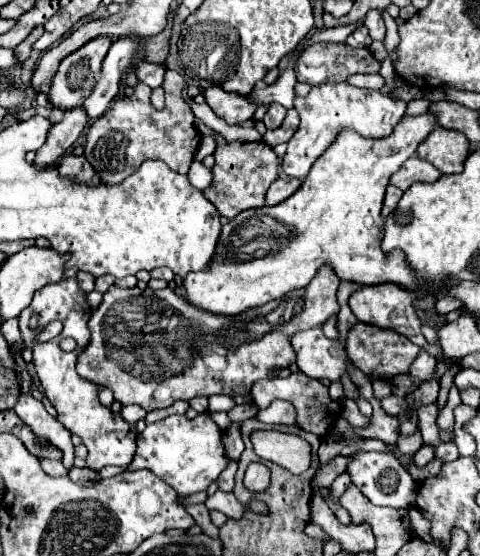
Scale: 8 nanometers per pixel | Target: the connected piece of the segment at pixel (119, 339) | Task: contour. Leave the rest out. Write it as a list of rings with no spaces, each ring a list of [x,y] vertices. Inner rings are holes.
[[[323,265],[313,277],[313,283],[309,283],[303,289],[289,291],[281,299],[269,301],[261,307],[253,307],[237,315],[215,315],[205,309],[201,311],[199,307],[195,307],[169,287],[153,291],[149,287],[119,289],[113,285],[103,295],[101,305],[93,311],[89,319],[91,343],[79,355],[77,373],[83,379],[97,383],[99,387],[113,389],[115,399],[121,401],[123,405],[137,403],[147,411],[165,409],[173,405],[177,399],[189,401],[197,395],[213,395],[213,393],[247,395],[251,391],[253,381],[265,379],[273,369],[287,367],[289,363],[293,363],[293,349],[289,347],[289,335],[293,335],[295,331],[321,327],[331,315],[337,315],[339,311],[337,287],[339,277],[333,273],[329,265]]]

